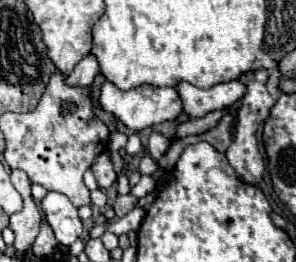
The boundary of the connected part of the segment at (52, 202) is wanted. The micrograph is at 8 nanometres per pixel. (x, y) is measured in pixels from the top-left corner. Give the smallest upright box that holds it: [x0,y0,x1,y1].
[42,192,82,246]

